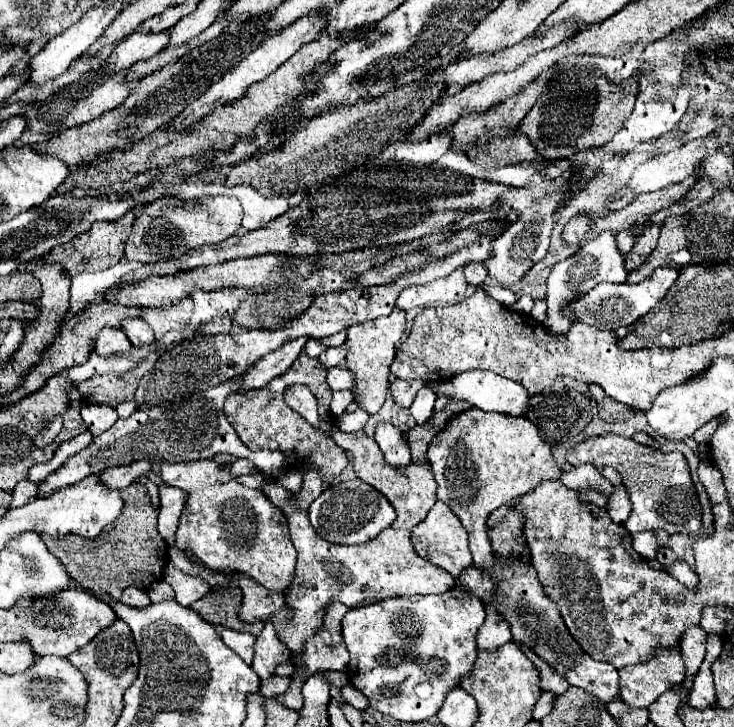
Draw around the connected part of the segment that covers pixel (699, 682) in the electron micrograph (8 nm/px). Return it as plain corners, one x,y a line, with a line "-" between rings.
704,660
700,670
698,670
698,674
696,674
692,692
690,692
688,702
686,702
690,708
704,710
704,708
712,708
716,704
716,694
714,694
714,682
712,682
710,666
712,664
708,660

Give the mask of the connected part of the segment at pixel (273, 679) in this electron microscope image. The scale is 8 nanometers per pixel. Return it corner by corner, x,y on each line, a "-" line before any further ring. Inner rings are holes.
270,676
268,680
262,680
262,694
264,696
280,696
288,690
290,678
280,678
280,676

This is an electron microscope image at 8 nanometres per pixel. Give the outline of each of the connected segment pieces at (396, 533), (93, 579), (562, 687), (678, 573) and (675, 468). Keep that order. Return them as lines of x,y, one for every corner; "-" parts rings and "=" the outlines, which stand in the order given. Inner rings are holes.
240,458
228,468
242,476
262,476
264,478
264,494
268,500
278,506
290,528
290,538
296,546
298,552
298,562
294,570
294,580
292,584
284,590
286,596
286,606
290,608
290,622
276,622
274,628
280,634
282,642
288,646
292,656
302,654
304,640
308,640
316,630
322,626
322,610
332,604
332,602
344,602
347,606
355,602
362,603
367,598
372,600
384,600
384,598
396,598
396,596
414,596
414,594
442,594
448,592
454,582
440,570
438,566
432,566
424,562
414,550
412,544
408,542
408,530
396,530
396,528
386,528
382,530
374,540
366,544
356,544
356,546
346,546
346,544
332,544
318,536
308,520
306,510
298,510
294,504
290,504
292,494
278,484
274,478
264,474
260,468
252,464
252,460
=
136,481
120,494
124,498
120,518
116,518
112,526
106,526
96,538
80,538
76,534
68,538
42,538
46,548
60,558
66,572
80,588
90,590
96,598
108,594
112,602
116,602
128,586
146,590
152,582
162,580
168,562
168,546
156,526
159,512
153,507
145,486
=
520,644
520,650
532,660
532,664
534,664
534,668
538,670
538,676
540,676
540,688
542,690
546,690
546,692
554,692
554,694
564,694
566,690
568,690
568,680
562,676
562,674
558,674
550,664
546,664
540,656
536,656
528,646
524,646
524,644
=
652,560
650,566
656,568
656,570
664,570
664,572
668,572
670,576
674,576
676,580
680,580
680,582
686,584
688,588
696,588
696,584
698,584
698,576
696,576
696,572
694,572
684,560
676,560
676,562
670,564
670,566
664,566
664,564
660,564
658,560
=
616,434
592,436
566,452
572,466
612,466
632,492
632,514
626,528
666,528
666,532
696,534
700,530
700,504
690,480
688,462
680,452
662,452

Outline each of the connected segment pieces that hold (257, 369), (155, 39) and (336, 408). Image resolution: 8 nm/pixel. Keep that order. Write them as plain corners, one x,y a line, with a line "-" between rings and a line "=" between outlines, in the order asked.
308,336
294,338
294,340
286,342
284,346
276,348
274,352
266,354
264,358
260,358
260,360
242,376
244,386
242,386
238,392
248,392
248,390
254,390
254,388
262,388
262,386
266,386
272,378
276,378
278,374
284,374
284,372
292,366
292,362
298,358
298,354
302,352
306,340
308,340
=
134,30
128,38
124,38
116,46
116,50
106,60
104,68
108,68
108,72
112,74
112,70
126,70
140,60
148,60
168,44
168,38
170,38
170,30
150,32
150,34
=
334,392
332,404
330,404
330,412
332,412
334,416
340,416
352,400
354,400
354,398
352,398
350,392

